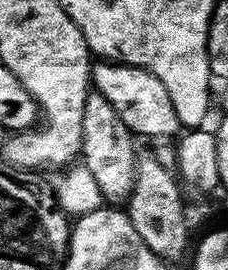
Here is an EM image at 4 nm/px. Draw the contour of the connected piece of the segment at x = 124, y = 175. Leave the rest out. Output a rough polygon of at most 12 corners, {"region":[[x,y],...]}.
{"region":[[87,91],[81,162],[107,204],[135,187],[136,135]]}

